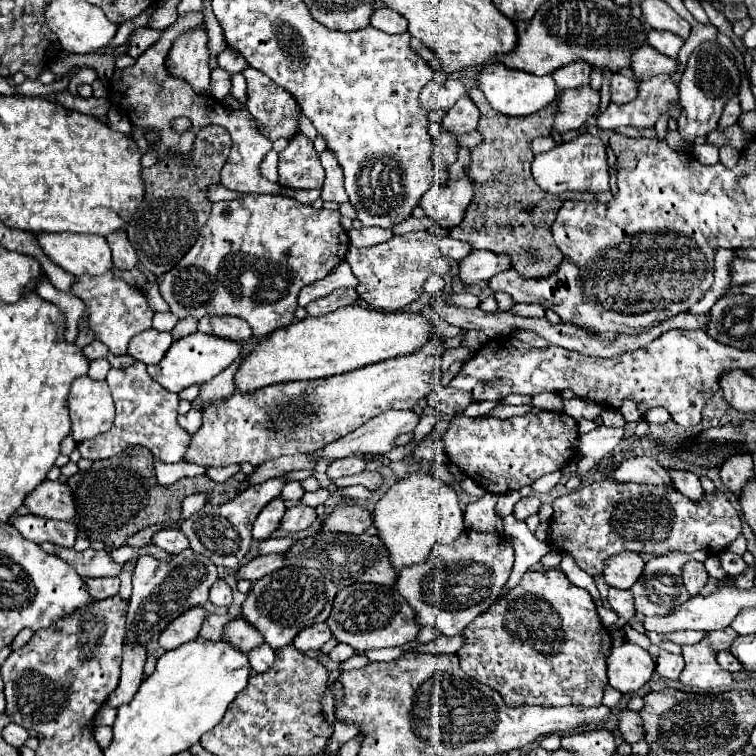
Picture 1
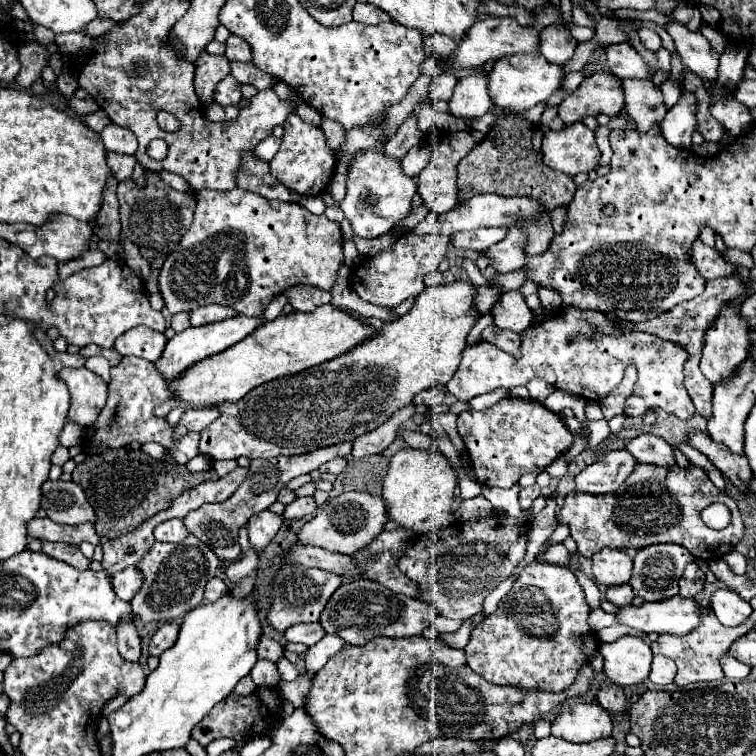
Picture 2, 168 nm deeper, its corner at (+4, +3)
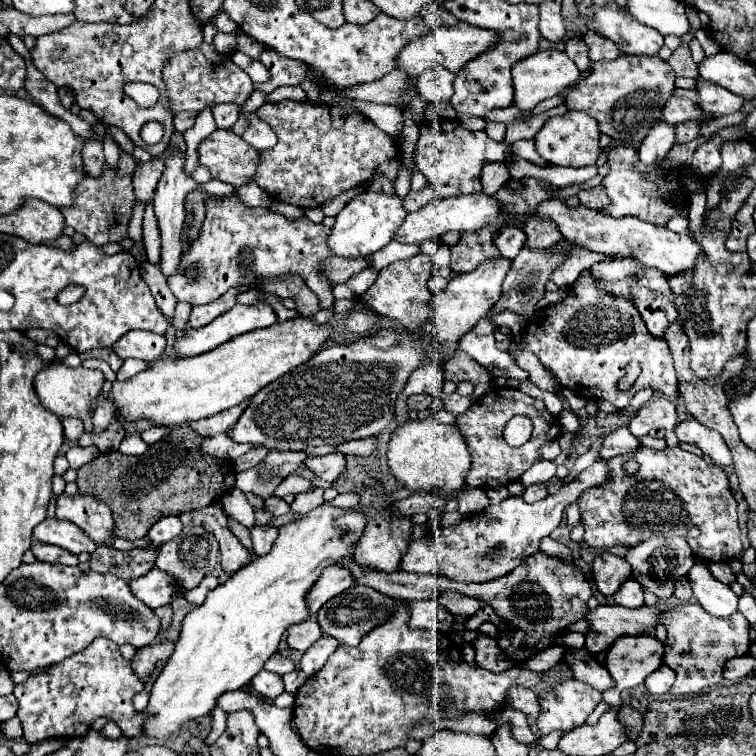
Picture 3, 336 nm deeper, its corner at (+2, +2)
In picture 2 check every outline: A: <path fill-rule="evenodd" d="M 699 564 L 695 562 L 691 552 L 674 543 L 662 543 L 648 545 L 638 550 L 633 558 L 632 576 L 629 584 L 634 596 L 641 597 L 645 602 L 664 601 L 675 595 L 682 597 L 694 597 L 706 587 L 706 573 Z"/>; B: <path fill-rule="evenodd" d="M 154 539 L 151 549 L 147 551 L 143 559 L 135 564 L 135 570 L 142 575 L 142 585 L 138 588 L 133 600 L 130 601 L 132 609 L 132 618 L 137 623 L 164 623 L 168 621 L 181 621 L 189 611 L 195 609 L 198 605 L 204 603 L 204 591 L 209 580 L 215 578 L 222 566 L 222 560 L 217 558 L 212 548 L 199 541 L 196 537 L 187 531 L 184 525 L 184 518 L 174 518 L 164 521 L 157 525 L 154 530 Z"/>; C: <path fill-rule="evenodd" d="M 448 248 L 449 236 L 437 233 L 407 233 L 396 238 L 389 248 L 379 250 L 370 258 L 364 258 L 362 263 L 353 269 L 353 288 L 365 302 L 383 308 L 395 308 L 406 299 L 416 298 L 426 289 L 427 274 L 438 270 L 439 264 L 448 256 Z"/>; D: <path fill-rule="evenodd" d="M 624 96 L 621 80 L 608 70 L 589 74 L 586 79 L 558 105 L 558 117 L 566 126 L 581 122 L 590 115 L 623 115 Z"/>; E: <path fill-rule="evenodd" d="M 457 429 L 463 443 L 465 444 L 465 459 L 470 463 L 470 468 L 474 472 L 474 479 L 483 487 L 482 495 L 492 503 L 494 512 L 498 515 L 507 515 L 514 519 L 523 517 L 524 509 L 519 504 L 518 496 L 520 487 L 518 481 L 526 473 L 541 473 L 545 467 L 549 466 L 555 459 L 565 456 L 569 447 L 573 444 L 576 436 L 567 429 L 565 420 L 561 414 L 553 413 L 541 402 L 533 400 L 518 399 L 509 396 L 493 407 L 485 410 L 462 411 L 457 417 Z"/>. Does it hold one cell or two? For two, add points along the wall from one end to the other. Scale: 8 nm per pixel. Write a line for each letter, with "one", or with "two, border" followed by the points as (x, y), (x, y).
A: two, border (694, 561), (690, 562), (683, 569), (678, 579), (679, 593)
B: two, border (189, 535), (179, 543), (156, 541)
C: one
D: one
E: two, border (517, 484), (508, 488), (483, 486)

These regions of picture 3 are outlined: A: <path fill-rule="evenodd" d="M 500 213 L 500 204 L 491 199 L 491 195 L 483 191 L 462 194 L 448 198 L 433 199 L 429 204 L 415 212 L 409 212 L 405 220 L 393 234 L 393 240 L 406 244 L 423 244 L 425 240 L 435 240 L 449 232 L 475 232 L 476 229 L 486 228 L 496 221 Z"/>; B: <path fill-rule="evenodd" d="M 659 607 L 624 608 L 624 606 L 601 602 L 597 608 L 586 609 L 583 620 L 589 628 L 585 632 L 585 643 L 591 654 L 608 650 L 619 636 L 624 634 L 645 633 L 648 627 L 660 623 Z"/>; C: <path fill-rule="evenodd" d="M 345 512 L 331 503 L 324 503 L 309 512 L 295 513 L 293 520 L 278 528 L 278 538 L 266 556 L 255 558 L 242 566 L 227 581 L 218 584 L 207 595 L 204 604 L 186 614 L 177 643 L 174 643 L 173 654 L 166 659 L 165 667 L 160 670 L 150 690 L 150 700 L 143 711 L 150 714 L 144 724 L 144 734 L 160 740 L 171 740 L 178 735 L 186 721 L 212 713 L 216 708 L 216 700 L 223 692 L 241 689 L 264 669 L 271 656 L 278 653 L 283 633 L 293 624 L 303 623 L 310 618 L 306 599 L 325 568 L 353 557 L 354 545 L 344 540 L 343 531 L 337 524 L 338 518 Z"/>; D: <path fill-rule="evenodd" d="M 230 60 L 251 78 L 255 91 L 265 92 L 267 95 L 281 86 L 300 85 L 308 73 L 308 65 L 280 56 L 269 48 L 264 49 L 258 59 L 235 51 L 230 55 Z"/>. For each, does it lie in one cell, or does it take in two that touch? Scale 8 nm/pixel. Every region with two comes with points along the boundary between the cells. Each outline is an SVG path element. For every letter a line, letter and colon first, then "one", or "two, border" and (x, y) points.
A: one
B: one
C: one
D: two, border (258, 59), (266, 68), (270, 77), (266, 81), (254, 83)

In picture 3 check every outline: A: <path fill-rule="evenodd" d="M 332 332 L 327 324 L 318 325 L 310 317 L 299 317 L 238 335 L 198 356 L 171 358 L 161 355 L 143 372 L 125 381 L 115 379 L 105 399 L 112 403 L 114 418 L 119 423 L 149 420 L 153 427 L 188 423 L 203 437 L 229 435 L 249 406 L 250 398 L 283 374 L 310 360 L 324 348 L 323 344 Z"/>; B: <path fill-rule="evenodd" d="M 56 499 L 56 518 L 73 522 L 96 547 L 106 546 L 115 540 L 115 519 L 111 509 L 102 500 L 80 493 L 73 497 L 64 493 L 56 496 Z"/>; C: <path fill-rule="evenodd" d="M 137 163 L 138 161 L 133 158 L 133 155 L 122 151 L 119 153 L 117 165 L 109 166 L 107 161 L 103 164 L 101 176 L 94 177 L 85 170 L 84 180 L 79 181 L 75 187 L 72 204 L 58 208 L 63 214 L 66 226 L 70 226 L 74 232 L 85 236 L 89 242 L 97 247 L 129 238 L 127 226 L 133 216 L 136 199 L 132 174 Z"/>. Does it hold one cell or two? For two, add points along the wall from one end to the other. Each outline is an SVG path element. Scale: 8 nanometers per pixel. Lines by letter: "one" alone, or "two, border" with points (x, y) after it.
A: two, border (249, 399), (244, 399), (232, 407), (188, 423)
B: one
C: one

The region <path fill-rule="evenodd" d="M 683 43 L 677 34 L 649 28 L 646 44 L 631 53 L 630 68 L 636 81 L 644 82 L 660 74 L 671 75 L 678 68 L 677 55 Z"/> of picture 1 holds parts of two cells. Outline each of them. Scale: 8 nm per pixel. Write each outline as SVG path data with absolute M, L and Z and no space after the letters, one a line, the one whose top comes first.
M648 29L646 43L669 58L677 59L680 48L684 45L684 41L679 35L665 30Z
M647 43L641 44L631 53L630 68L638 82L644 82L660 74L671 75L677 66L677 59L661 55Z

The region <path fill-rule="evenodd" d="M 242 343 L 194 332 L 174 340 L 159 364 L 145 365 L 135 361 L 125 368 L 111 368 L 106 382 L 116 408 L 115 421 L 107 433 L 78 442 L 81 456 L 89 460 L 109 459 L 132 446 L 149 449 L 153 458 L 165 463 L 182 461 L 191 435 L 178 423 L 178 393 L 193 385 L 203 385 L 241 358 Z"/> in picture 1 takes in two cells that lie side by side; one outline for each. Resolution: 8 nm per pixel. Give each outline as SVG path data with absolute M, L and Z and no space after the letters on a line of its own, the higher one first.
M199 331L194 332L179 340L174 340L159 364L147 365L148 374L165 390L178 394L189 386L203 385L204 382L208 382L223 372L232 362L241 358L241 347L241 342L213 337L213 335Z
M135 361L125 368L111 368L106 376L106 382L112 392L116 408L115 421L107 433L99 434L78 442L81 456L89 460L109 459L121 455L124 450L132 446L141 446L149 449L153 458L158 458L165 463L182 461L191 435L178 423L178 395L170 390L165 390L148 374L147 365Z

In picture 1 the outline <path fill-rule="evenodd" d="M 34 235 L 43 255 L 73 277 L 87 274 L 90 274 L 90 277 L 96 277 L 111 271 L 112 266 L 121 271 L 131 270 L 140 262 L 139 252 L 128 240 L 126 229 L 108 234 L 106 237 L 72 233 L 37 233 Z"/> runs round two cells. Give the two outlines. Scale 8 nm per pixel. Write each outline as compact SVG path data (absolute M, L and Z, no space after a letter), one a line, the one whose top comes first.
M121 229L116 233L108 234L105 240L109 243L113 265L121 270L131 270L140 262L139 252L128 240L126 229Z
M37 233L34 235L43 255L47 256L47 259L65 270L65 272L72 274L73 277L87 274L90 274L90 277L96 277L108 273L114 266L110 246L105 237L72 233Z

